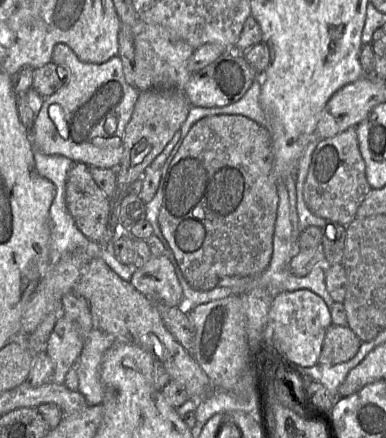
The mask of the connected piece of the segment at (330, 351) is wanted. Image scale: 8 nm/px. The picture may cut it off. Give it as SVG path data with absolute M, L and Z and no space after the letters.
M331 325L328 327L318 359L318 363L334 366L352 359L359 350L362 341L348 327Z

